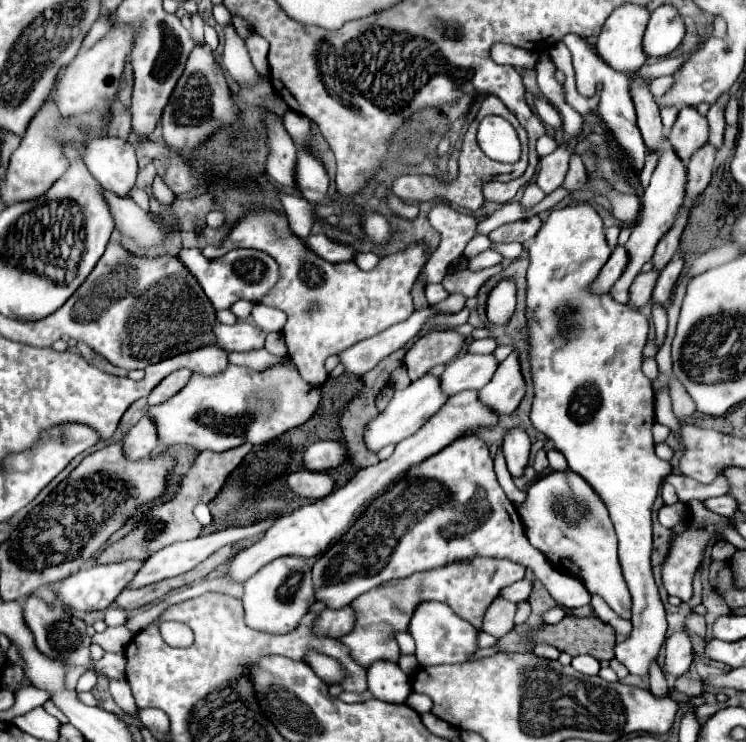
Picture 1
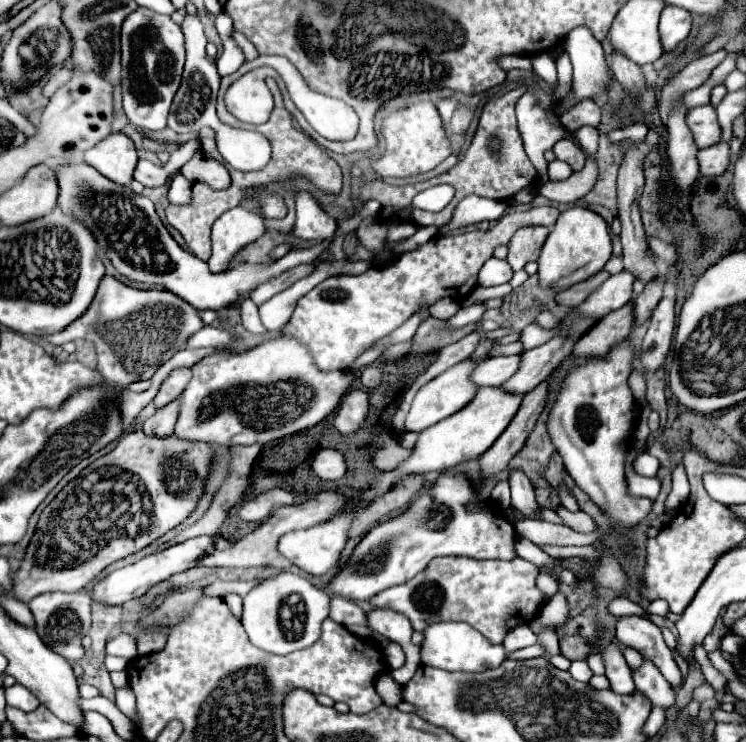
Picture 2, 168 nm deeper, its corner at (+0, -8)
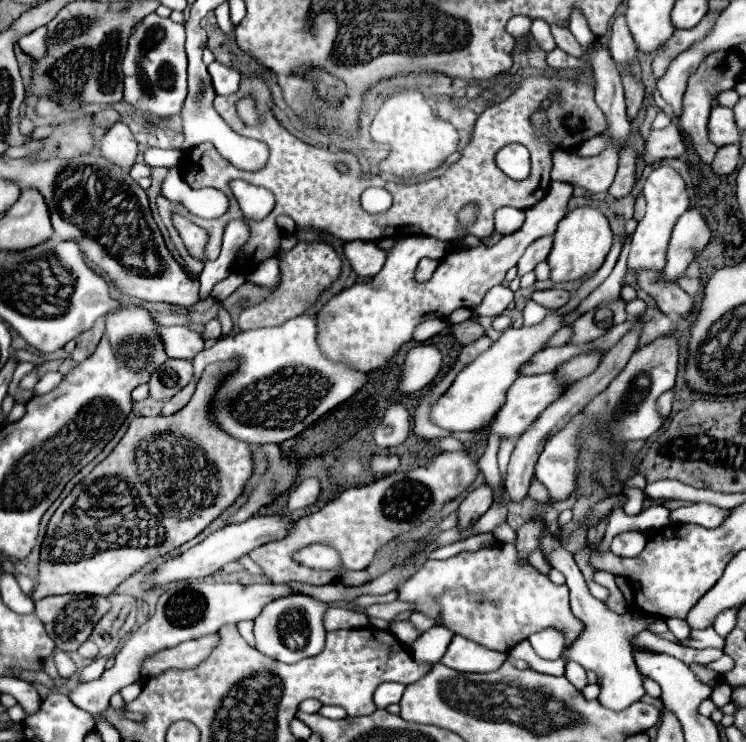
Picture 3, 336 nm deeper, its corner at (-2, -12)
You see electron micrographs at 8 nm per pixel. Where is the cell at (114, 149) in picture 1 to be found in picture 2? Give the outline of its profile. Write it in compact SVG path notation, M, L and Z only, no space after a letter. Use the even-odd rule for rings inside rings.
M113 132L97 146L85 152L85 162L97 168L103 176L117 184L129 186L137 166L137 150L131 138L123 132Z

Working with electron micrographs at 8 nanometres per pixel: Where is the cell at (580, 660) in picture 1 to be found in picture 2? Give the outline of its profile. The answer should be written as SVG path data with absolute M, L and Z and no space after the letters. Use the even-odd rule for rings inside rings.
M575 660L575 662L571 664L571 668L569 668L569 674L571 674L575 680L579 680L579 682L589 682L591 676L593 676L593 672L589 670L589 666L587 666L585 660Z

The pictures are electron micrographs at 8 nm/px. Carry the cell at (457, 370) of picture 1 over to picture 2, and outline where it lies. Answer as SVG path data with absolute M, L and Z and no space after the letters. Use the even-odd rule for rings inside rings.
M521 354L489 358L479 364L479 368L473 372L471 378L479 386L499 386L505 380L509 380L509 376L513 376L513 372L517 372L519 364L521 364Z

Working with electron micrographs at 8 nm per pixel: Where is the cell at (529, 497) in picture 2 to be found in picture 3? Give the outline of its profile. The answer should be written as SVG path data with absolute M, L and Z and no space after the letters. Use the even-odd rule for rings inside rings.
M547 524L541 526L539 546L541 546L541 552L547 556L551 568L559 570L567 578L567 588L571 592L571 610L579 620L583 620L583 632L565 650L567 660L573 660L573 662L581 664L585 670L593 670L597 674L599 686L601 686L599 700L603 706L607 706L611 710L625 710L633 702L641 700L641 696L645 694L641 672L637 670L633 656L631 656L631 652L633 652L631 642L639 632L649 628L657 618L653 618L649 614L641 614L637 610L627 610L625 614L615 614L601 600L593 598L591 592L587 590L587 584L585 584L575 560L573 560L573 554L565 548L563 540L547 528Z

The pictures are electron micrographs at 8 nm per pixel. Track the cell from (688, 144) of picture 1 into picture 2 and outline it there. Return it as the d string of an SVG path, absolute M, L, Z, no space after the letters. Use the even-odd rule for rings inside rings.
M711 104L691 108L687 114L687 124L699 148L709 148L721 140L721 126L717 124L717 112Z

